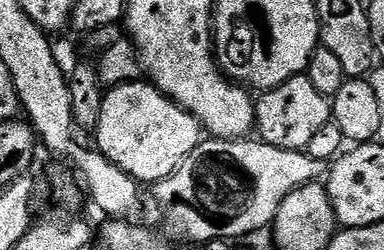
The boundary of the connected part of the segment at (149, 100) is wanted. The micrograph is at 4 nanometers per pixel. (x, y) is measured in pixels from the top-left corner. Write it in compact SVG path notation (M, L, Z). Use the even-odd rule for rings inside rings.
M133 82L120 84L117 88L105 91L102 114L96 123L94 135L95 147L110 163L121 168L128 176L133 176L138 182L152 186L157 180L165 180L167 176L174 174L176 167L200 145L202 129L200 123L185 108L178 106L169 96L163 96L155 84Z

